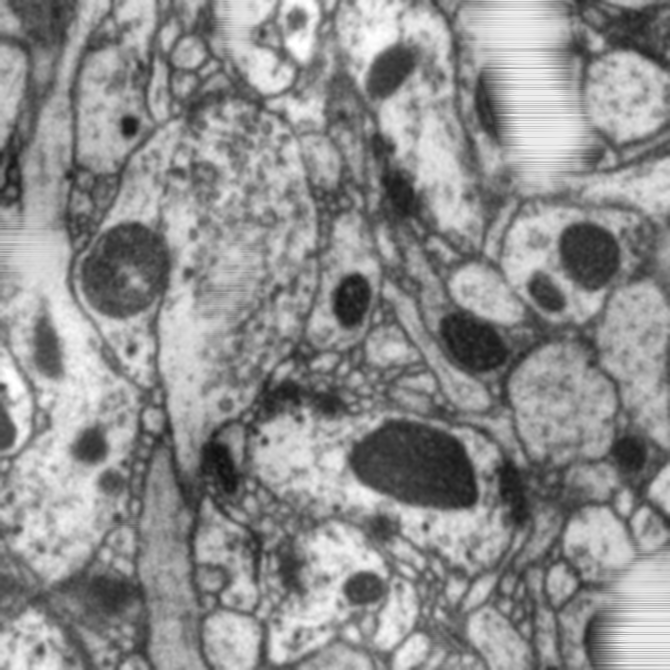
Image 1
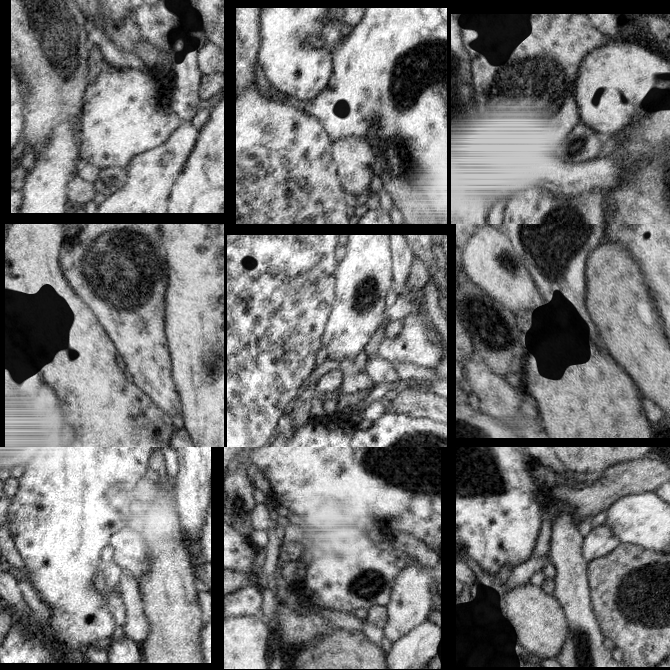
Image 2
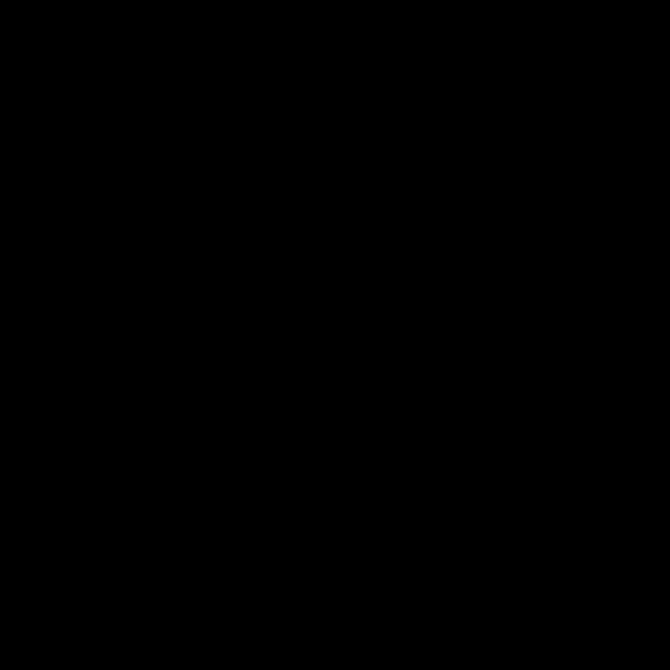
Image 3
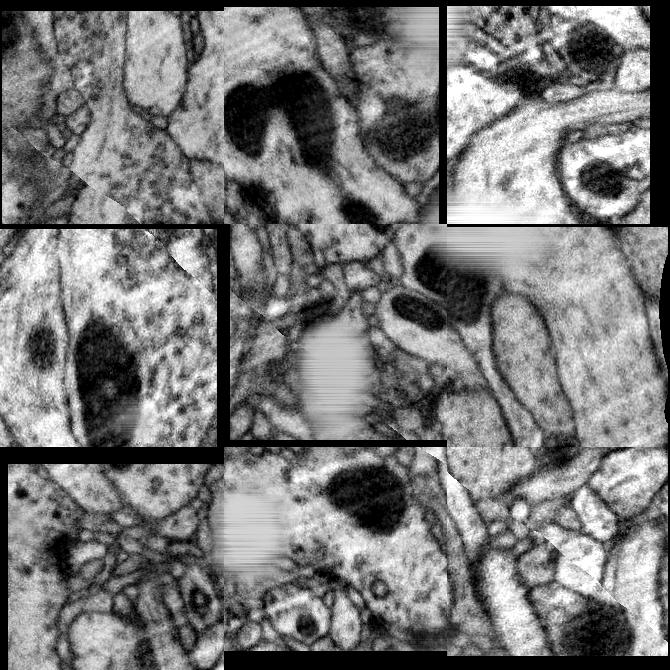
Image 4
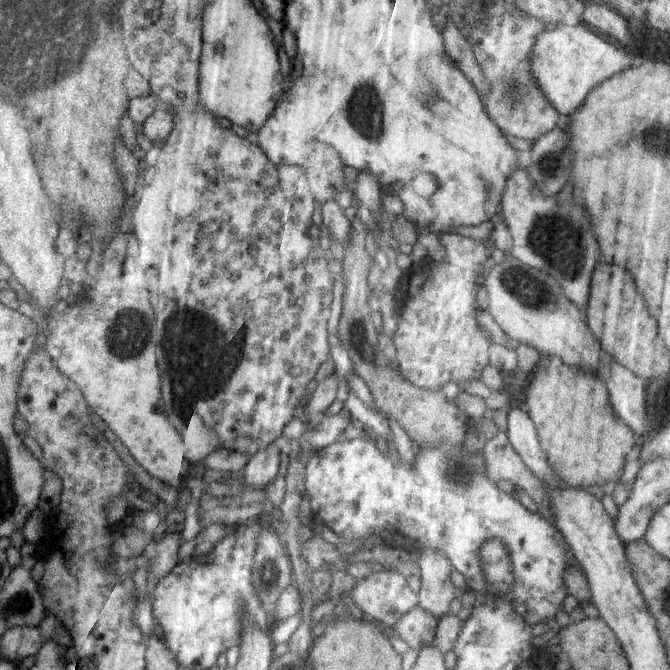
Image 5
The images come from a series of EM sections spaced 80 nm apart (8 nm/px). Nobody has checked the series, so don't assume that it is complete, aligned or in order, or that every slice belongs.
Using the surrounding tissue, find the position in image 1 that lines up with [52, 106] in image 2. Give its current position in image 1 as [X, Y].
[38, 96]

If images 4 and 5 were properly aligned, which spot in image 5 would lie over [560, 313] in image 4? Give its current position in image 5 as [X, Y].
[664, 282]

